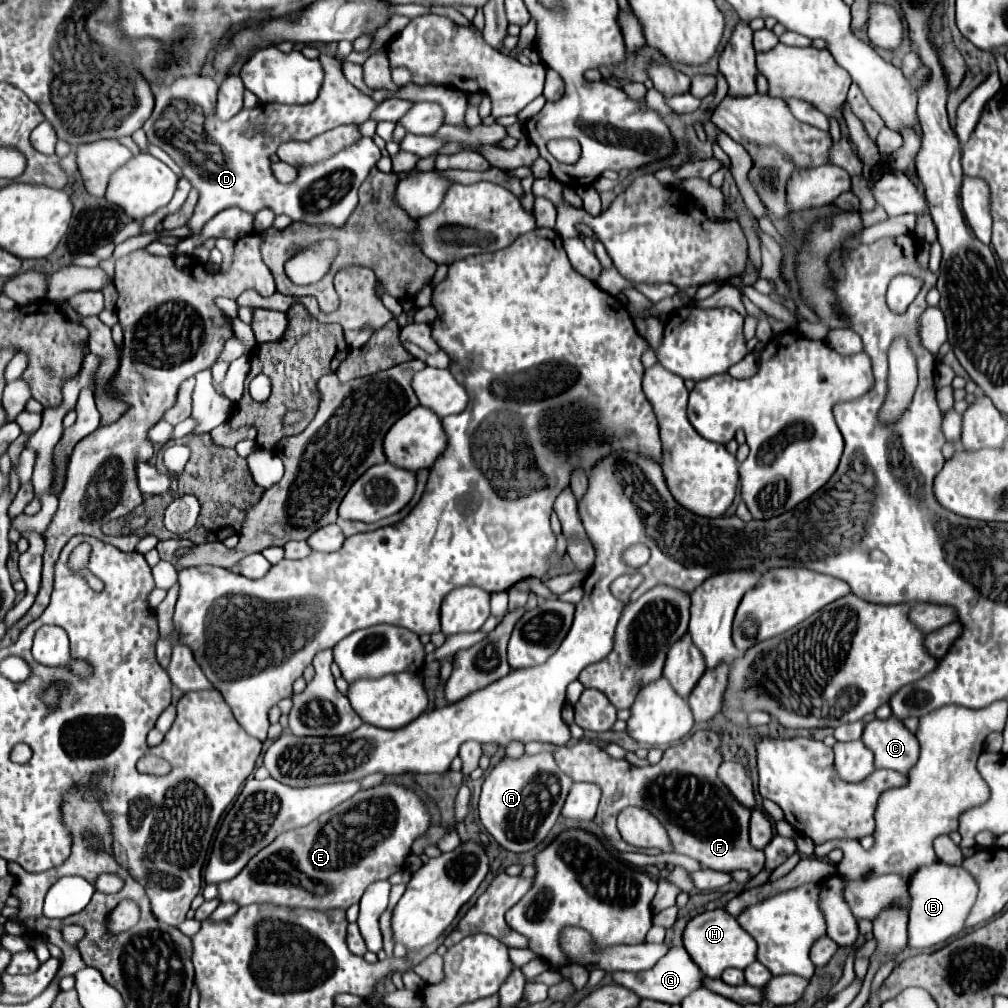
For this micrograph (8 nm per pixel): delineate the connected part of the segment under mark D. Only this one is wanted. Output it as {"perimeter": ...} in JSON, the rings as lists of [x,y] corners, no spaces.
{"perimeter":[[[320,55],[320,61],[326,77],[318,98],[312,103],[258,104],[254,109],[242,109],[226,123],[214,115],[218,85],[210,77],[180,77],[170,87],[152,87],[156,107],[144,123],[144,131],[150,143],[162,147],[182,167],[184,177],[200,193],[196,211],[188,221],[192,233],[198,233],[208,219],[228,207],[240,207],[252,215],[266,207],[272,209],[274,215],[288,215],[292,221],[342,227],[358,205],[358,189],[370,169],[377,166],[382,172],[392,171],[391,158],[382,156],[380,159],[380,151],[372,138],[362,137],[352,147],[342,149],[322,163],[296,167],[298,177],[288,185],[278,183],[272,177],[270,156],[276,153],[280,143],[308,141],[340,125],[364,123],[376,107],[376,101],[360,93],[344,79],[342,65],[338,61],[334,69],[334,57]]]}

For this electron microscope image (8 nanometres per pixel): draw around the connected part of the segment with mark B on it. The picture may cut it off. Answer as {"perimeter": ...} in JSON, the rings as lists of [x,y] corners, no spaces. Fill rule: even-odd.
{"perimeter":[[[936,861],[922,869],[916,869],[908,881],[910,901],[910,921],[908,921],[908,947],[912,949],[936,949],[944,945],[950,937],[958,935],[964,921],[974,905],[978,885],[974,877],[962,867]]]}

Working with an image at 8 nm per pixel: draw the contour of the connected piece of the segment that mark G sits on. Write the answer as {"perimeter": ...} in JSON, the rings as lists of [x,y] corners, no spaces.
{"perimeter":[[[670,947],[670,951],[648,971],[640,971],[640,973],[614,973],[614,981],[636,991],[636,995],[640,995],[642,999],[654,999],[654,1001],[662,1001],[662,1003],[682,1003],[684,997],[688,997],[694,989],[704,987],[704,975],[700,971],[700,967],[690,959],[690,955],[686,953],[684,947]]]}

